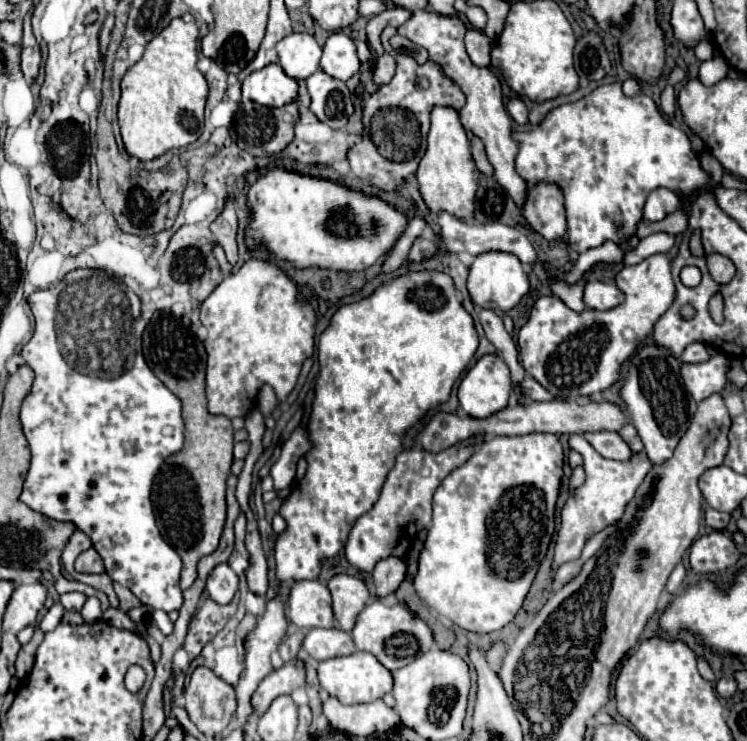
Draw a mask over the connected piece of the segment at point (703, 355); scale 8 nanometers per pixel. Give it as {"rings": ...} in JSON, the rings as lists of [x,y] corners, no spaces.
{"rings":[[[689,344],[685,348],[685,352],[681,354],[683,362],[705,362],[709,358],[709,352],[705,348],[705,344]]]}

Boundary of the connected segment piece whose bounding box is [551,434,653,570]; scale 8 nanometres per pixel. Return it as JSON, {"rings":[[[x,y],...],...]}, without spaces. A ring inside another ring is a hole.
{"rings":[[[571,434],[569,446],[573,450],[577,450],[585,460],[585,464],[583,464],[585,482],[571,494],[571,498],[565,502],[565,506],[561,510],[561,528],[559,528],[559,534],[557,534],[557,540],[555,540],[555,554],[553,554],[551,570],[557,570],[565,562],[577,560],[581,550],[583,550],[583,544],[593,534],[597,534],[599,530],[603,530],[605,526],[609,526],[611,522],[621,518],[621,514],[625,512],[625,506],[635,496],[637,486],[641,486],[643,478],[647,476],[647,472],[653,466],[647,460],[645,452],[635,454],[629,462],[607,460],[599,452],[595,452],[595,448],[581,434]]]}

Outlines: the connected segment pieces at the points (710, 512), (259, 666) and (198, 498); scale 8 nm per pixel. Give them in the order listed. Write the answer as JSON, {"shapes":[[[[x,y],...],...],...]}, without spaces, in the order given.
{"shapes":[[[[713,508],[705,510],[705,524],[713,530],[727,530],[729,524],[729,514],[727,512],[719,512]]],[[[277,596],[275,600],[271,600],[265,608],[265,614],[263,618],[257,622],[255,630],[247,636],[247,642],[245,642],[245,650],[247,650],[247,670],[245,670],[245,676],[241,678],[239,686],[235,688],[237,692],[237,718],[241,724],[245,724],[249,720],[249,716],[253,714],[253,708],[249,704],[251,700],[251,694],[255,692],[257,684],[273,670],[271,668],[271,654],[277,650],[279,642],[285,638],[285,632],[287,632],[287,616],[285,616],[285,608],[283,608],[283,600],[281,596]]],[[[159,312],[157,316],[153,316],[151,322],[147,324],[145,332],[143,332],[143,354],[145,354],[145,360],[147,360],[149,368],[155,372],[155,376],[183,402],[185,446],[183,446],[183,450],[171,454],[171,456],[161,464],[161,468],[159,468],[159,472],[157,472],[157,476],[155,476],[155,482],[153,482],[151,502],[153,502],[153,508],[155,508],[155,518],[157,518],[157,526],[159,526],[159,530],[161,530],[161,536],[177,550],[177,554],[179,554],[181,560],[183,560],[181,590],[187,590],[187,588],[195,582],[195,578],[197,578],[197,562],[199,562],[205,554],[211,554],[211,552],[217,548],[219,538],[221,538],[221,532],[223,532],[223,526],[225,526],[225,514],[227,514],[227,504],[225,504],[225,480],[227,480],[227,476],[229,476],[229,472],[231,472],[231,464],[233,464],[233,426],[231,426],[231,420],[229,420],[229,418],[225,418],[225,416],[213,416],[213,414],[209,414],[209,410],[207,410],[207,398],[205,398],[205,348],[203,348],[203,344],[201,344],[201,340],[181,322],[181,318],[177,318],[177,316],[173,316],[173,314],[163,314],[163,312]]]]}

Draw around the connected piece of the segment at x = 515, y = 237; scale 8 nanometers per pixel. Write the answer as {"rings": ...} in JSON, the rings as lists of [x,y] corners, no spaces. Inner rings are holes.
{"rings":[[[437,212],[435,214],[435,224],[439,226],[439,234],[433,234],[431,238],[425,236],[417,236],[407,262],[409,264],[421,264],[429,258],[433,258],[433,254],[441,254],[441,252],[449,252],[449,254],[459,254],[459,252],[469,252],[473,256],[489,252],[489,250],[501,250],[501,252],[511,252],[515,254],[523,264],[535,264],[537,262],[537,254],[531,246],[531,242],[515,228],[499,224],[499,222],[491,222],[491,224],[475,224],[475,222],[465,222],[459,220],[457,216],[449,214],[449,212]]]}

